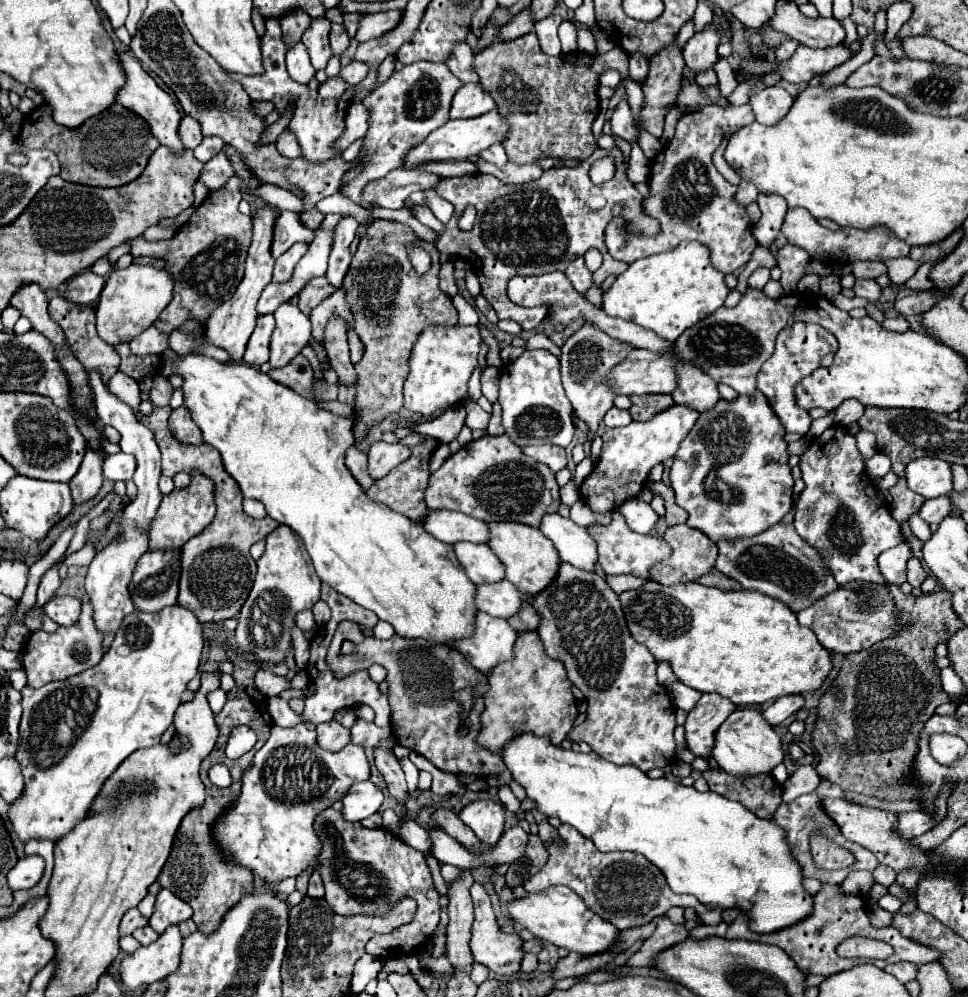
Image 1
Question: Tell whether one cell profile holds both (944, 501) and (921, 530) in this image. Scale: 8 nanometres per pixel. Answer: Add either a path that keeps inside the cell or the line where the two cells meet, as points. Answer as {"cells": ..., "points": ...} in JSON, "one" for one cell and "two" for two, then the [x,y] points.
{"cells":"two","points":[[919,513],[920,518],[922,518],[924,522],[927,522],[930,525],[931,531],[933,531]]}

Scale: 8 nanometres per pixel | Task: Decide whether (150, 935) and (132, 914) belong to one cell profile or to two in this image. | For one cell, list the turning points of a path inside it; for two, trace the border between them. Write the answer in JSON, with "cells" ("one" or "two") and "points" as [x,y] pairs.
{"cells":"two","points":[[132,935],[132,932],[135,931],[136,928],[141,928],[149,925]]}

